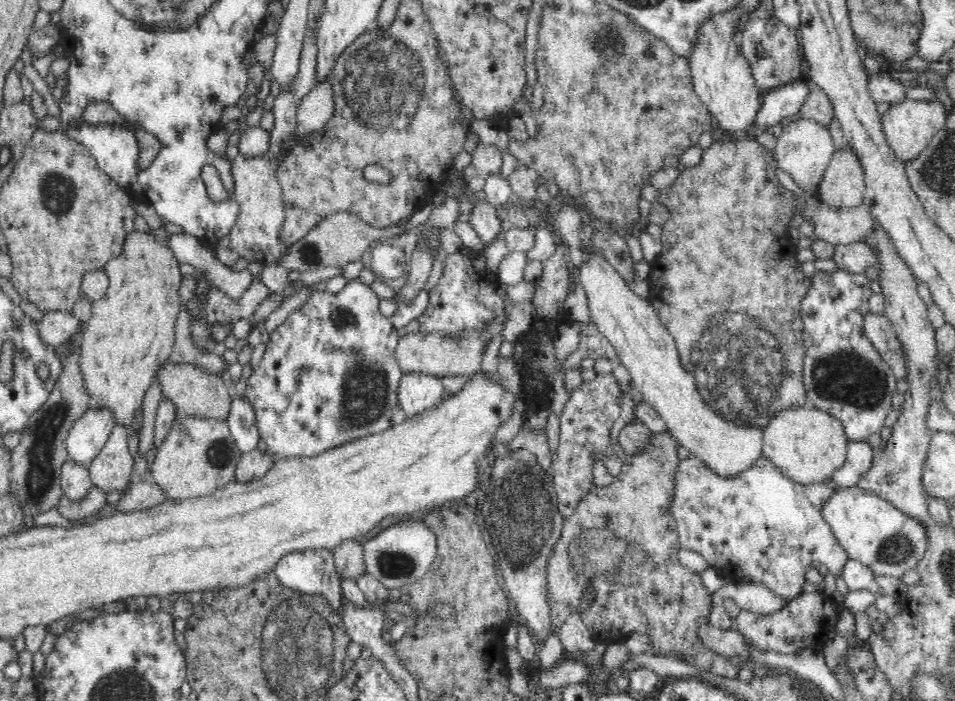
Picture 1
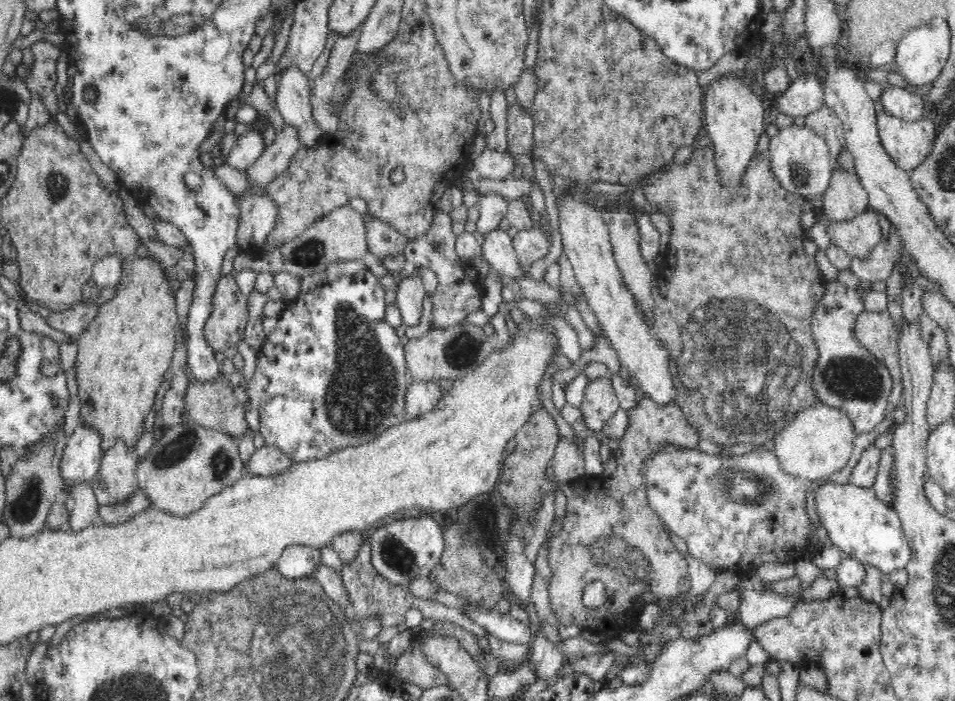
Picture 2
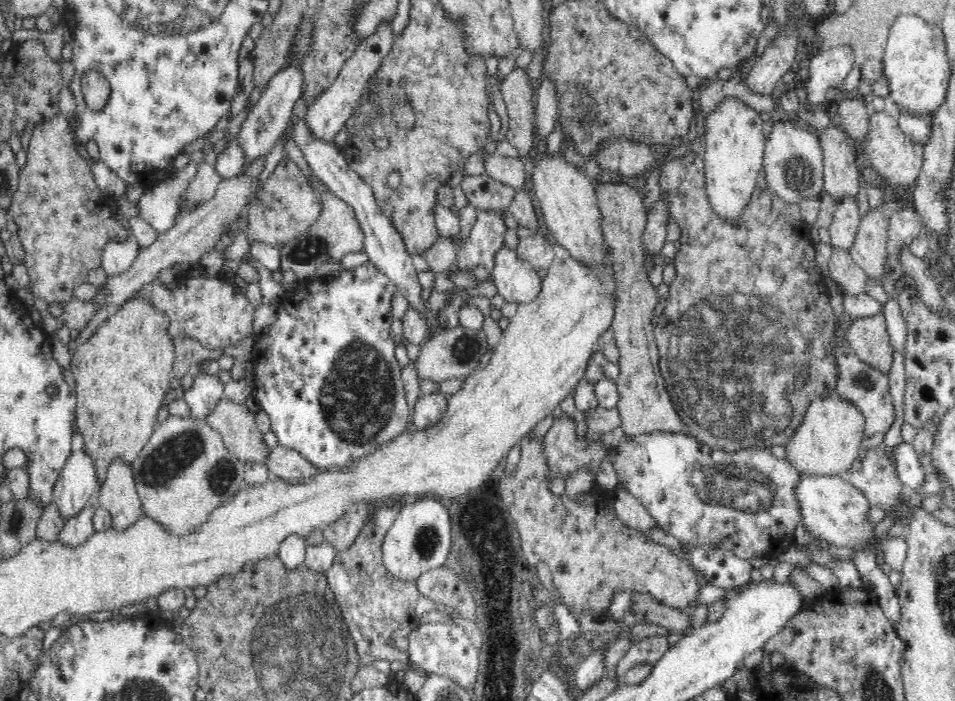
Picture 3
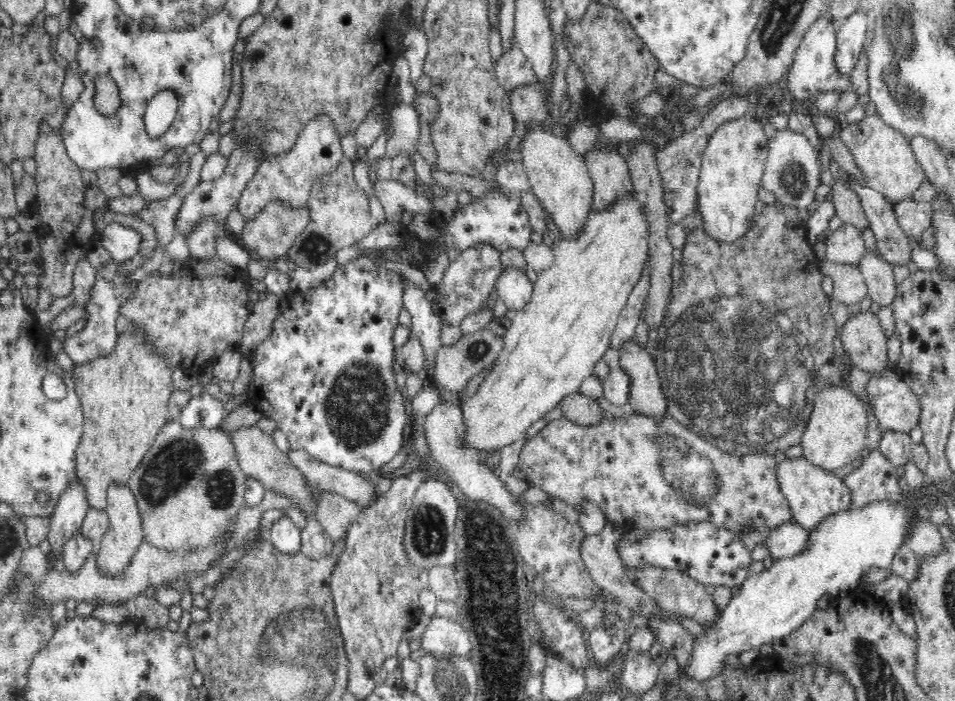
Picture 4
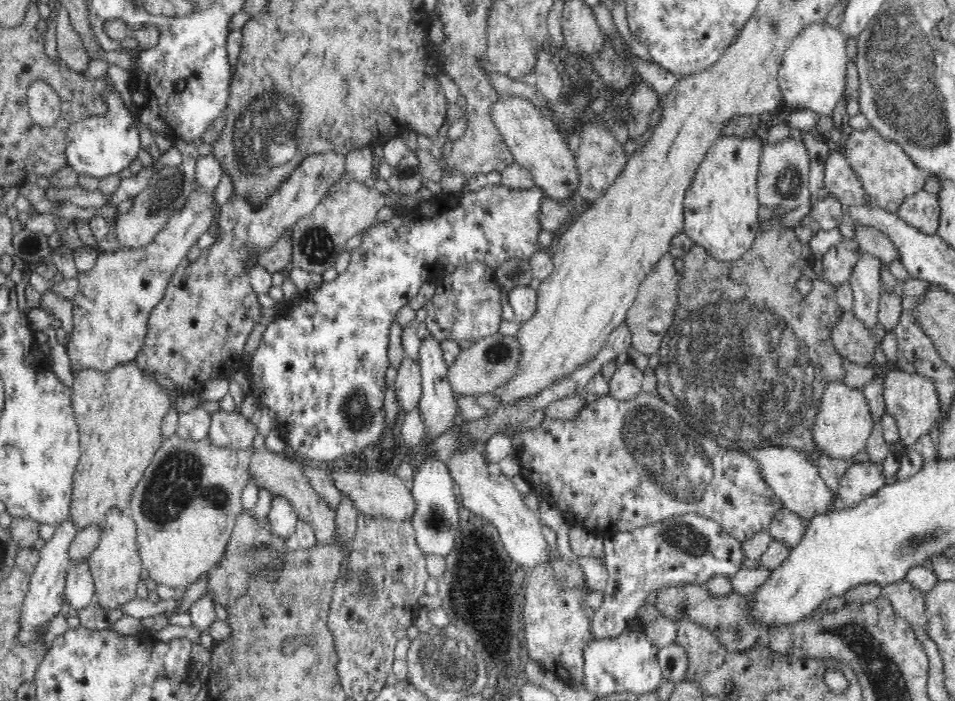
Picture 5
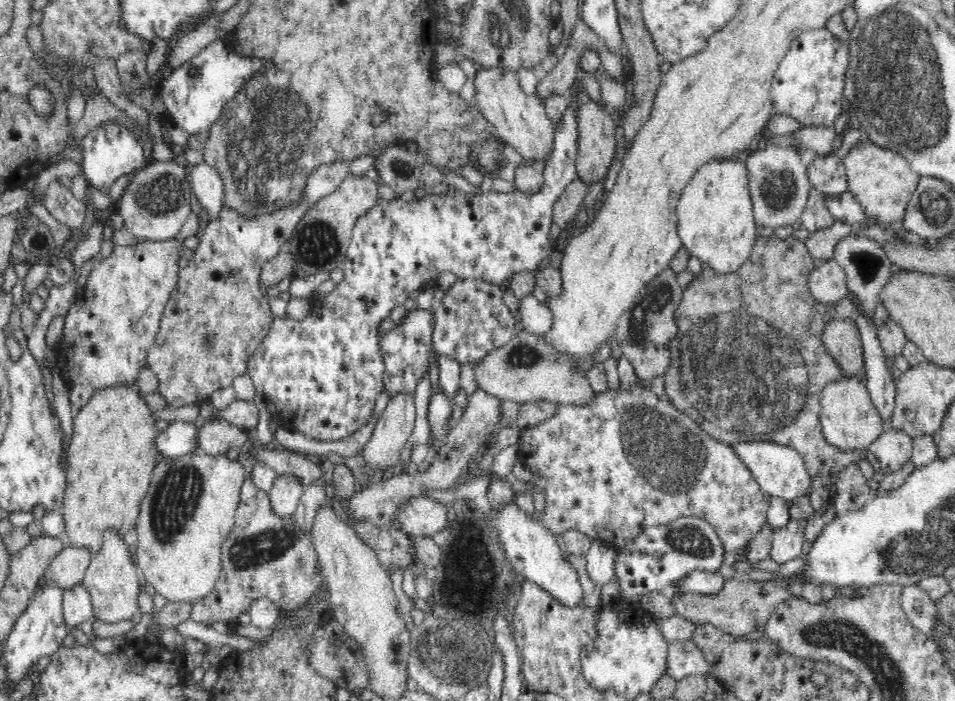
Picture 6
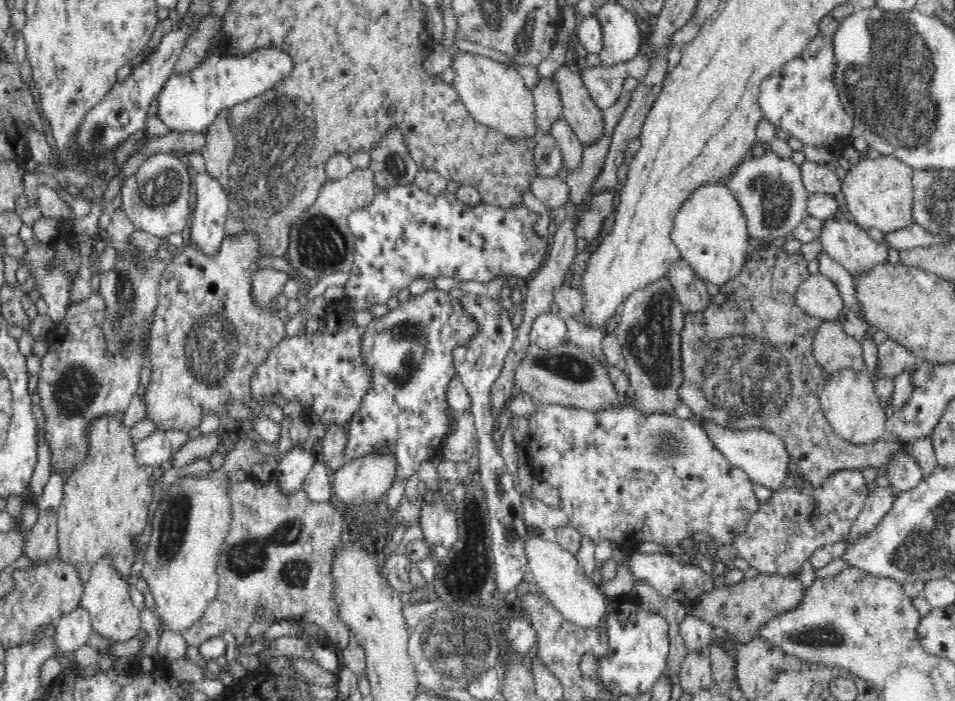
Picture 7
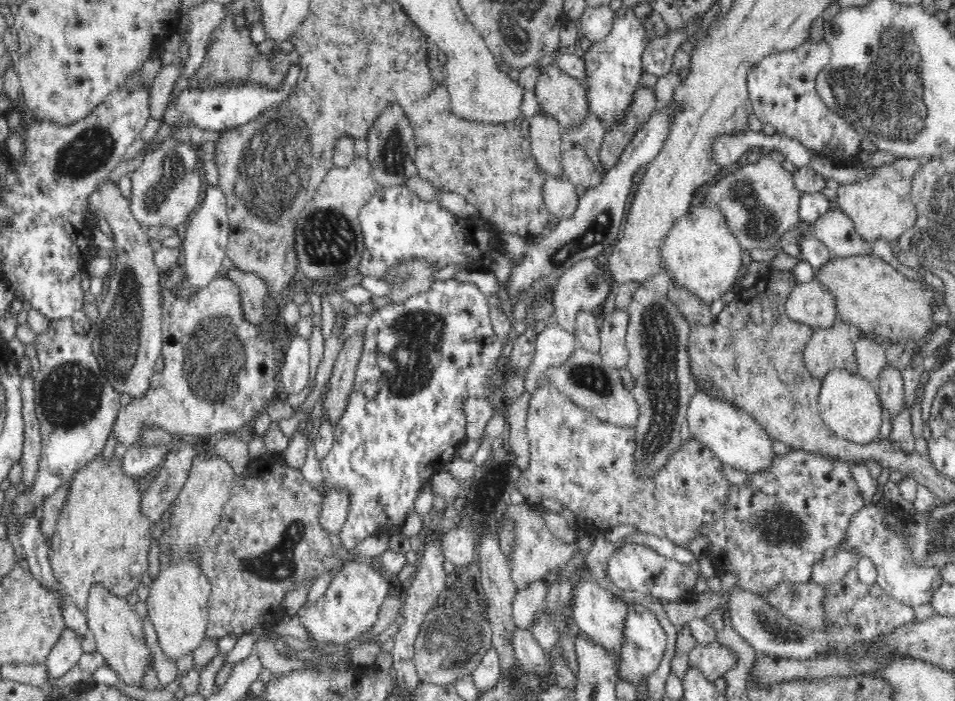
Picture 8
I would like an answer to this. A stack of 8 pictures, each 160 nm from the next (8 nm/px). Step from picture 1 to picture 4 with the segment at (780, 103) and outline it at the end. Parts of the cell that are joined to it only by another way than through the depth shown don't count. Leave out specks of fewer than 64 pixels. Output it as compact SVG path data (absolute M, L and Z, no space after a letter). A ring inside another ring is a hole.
M856 16L838 32L833 63L839 76L850 74L856 66L864 42L864 32L866 32L864 26L866 26L864 16Z

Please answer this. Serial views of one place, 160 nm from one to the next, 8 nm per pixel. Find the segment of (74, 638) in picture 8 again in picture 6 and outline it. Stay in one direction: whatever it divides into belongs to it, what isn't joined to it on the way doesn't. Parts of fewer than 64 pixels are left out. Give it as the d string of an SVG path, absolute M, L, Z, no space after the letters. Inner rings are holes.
M83 581L64 591L64 620L68 628L78 628L84 621L92 620L93 605Z

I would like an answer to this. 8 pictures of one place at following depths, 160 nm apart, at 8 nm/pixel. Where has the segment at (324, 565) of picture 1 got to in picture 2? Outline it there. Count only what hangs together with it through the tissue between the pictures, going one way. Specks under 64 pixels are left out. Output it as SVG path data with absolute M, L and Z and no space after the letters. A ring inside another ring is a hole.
M288 546L275 564L277 571L288 581L313 576L322 565L322 551L310 546Z

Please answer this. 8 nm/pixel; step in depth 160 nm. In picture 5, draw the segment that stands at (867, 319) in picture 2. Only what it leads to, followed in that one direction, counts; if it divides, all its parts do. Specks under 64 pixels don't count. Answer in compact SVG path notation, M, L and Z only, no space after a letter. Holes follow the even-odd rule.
M843 311L834 328L833 340L837 353L850 363L873 363L881 345L881 331L871 330L853 311Z

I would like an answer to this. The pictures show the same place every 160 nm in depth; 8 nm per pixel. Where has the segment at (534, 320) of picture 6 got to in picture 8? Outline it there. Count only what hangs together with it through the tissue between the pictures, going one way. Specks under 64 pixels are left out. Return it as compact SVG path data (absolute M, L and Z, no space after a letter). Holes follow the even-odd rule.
M550 321L544 330L538 332L535 338L535 356L524 376L525 389L534 395L539 384L539 375L548 366L560 366L572 352L576 350L577 342L560 324Z

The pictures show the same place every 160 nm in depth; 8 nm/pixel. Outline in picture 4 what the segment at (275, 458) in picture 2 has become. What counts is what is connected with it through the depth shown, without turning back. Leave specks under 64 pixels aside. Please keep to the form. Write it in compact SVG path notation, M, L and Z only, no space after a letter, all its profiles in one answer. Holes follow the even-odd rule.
M290 449L288 461L298 470L305 484L310 489L323 492L332 491L345 496L350 501L358 502L362 508L370 506L375 500L375 484L367 476L348 473L348 471L326 465L307 454L305 450Z

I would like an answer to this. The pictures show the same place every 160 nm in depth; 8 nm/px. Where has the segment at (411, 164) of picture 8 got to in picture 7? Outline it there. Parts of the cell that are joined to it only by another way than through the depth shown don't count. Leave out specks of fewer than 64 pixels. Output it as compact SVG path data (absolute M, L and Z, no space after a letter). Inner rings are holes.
M398 133L384 136L384 140L372 148L369 169L374 173L377 189L410 186L419 168L402 144Z

